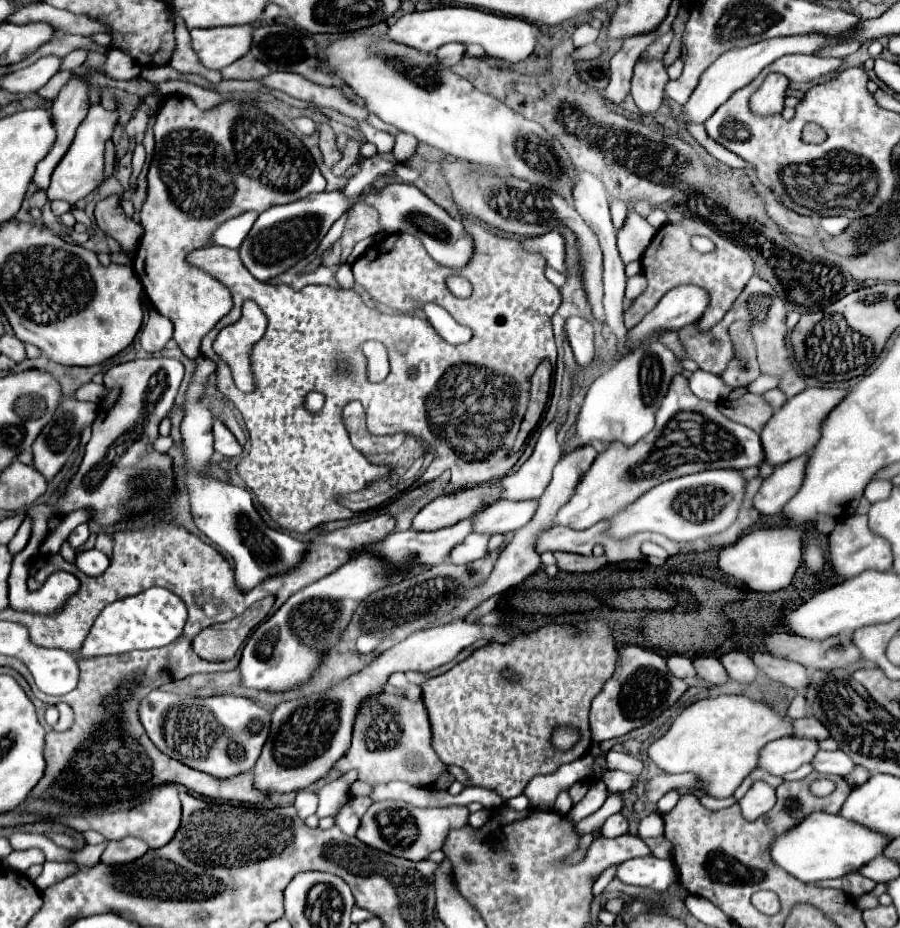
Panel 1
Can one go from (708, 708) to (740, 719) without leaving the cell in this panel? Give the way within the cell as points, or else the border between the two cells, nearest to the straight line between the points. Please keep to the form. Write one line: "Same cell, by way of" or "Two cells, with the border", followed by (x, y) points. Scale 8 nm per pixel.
Same cell, by way of (726, 705)

